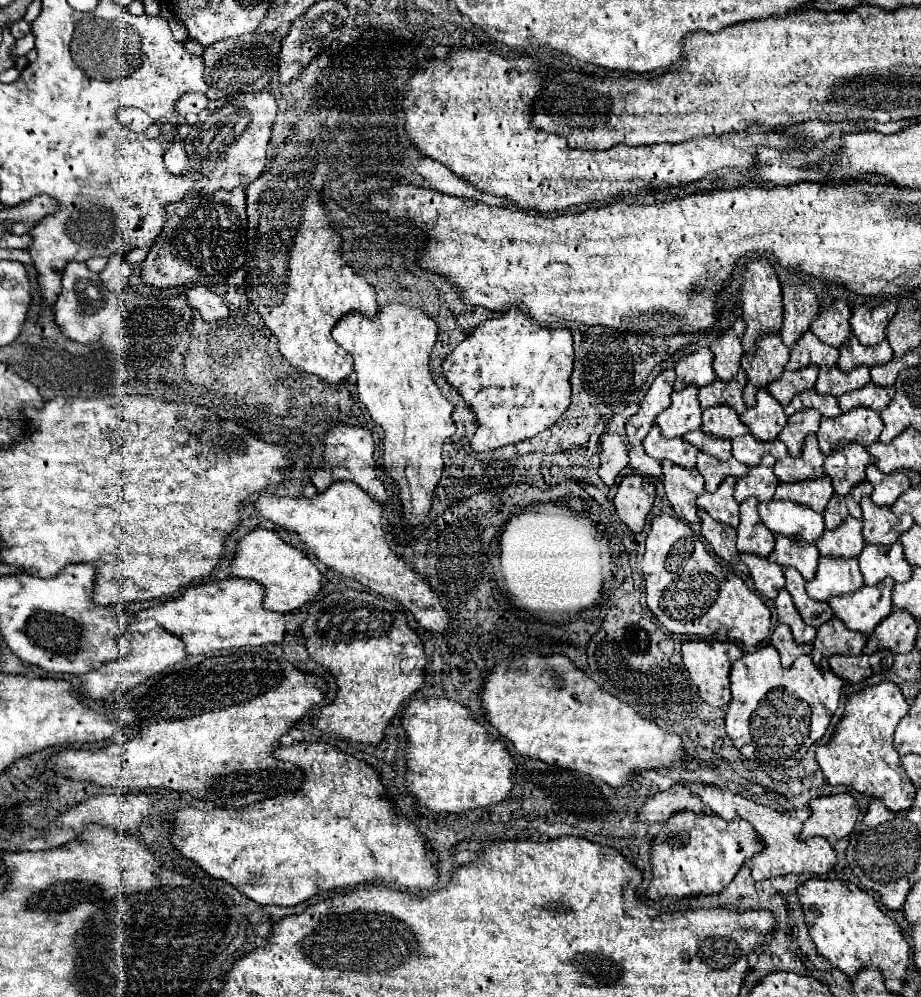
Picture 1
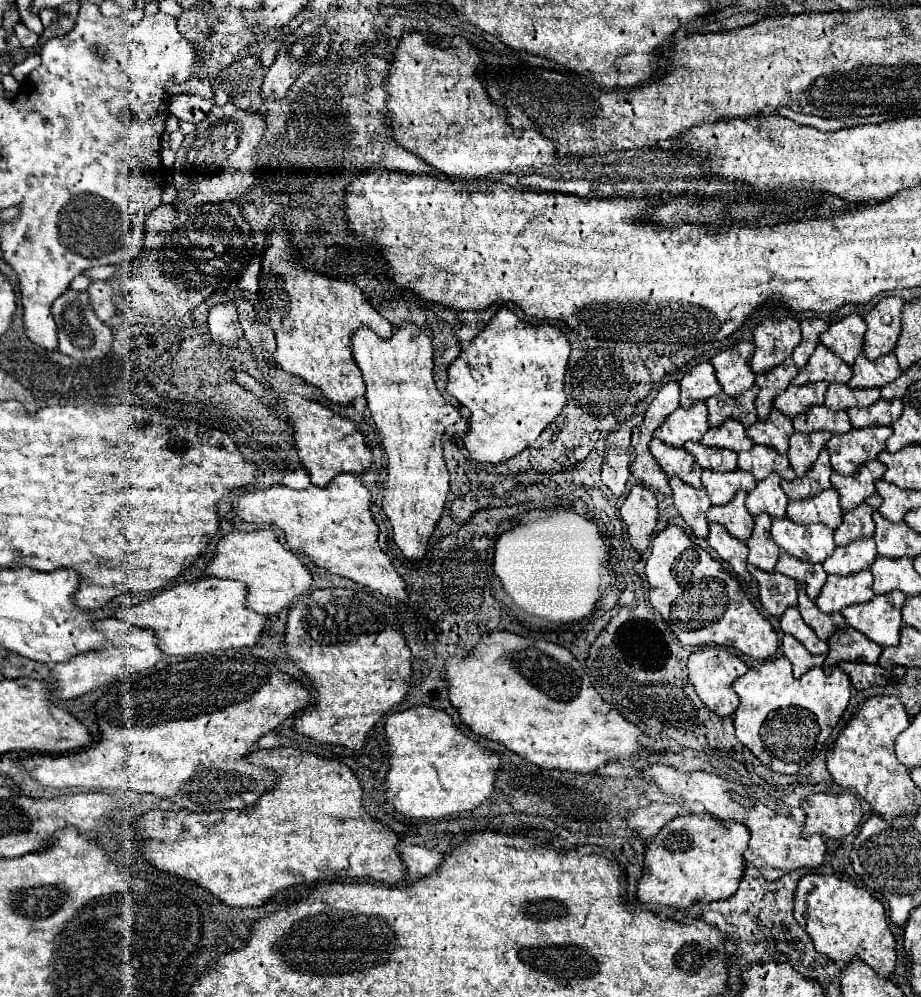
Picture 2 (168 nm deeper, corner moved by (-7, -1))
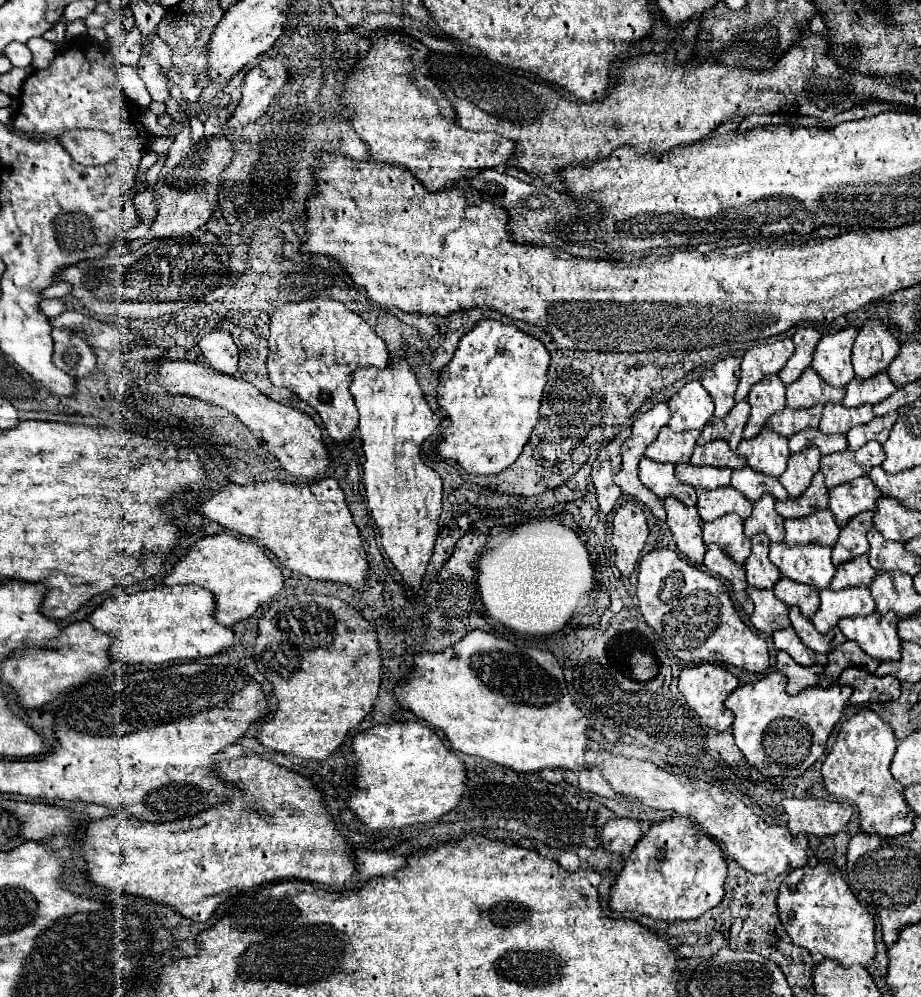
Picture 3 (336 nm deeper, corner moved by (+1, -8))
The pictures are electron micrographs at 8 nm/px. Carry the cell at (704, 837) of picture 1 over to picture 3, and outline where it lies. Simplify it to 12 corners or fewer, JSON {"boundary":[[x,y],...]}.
{"boundary":[[689,818],[651,826],[611,908],[691,920],[717,906],[727,862]]}

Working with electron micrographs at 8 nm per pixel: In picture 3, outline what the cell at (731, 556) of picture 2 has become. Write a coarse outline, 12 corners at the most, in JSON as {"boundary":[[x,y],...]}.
{"boundary":[[717,544],[707,546],[703,564],[733,584],[745,604],[747,580],[743,564],[731,560]]}

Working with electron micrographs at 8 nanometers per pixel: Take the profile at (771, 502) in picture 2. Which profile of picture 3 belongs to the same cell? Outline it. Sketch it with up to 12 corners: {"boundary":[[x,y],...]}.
{"boundary":[[775,498],[753,502],[745,520],[745,536],[765,532],[771,542],[785,536]]}

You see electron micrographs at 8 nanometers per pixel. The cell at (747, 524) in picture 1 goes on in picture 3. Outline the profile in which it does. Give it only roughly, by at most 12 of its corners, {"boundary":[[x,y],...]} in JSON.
{"boundary":[[751,538],[745,560],[747,582],[773,588],[779,570],[769,560],[769,538]]}

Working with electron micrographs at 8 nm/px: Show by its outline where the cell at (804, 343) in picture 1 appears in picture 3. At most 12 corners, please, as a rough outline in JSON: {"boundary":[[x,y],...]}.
{"boundary":[[811,366],[787,386],[787,406],[841,402],[845,388]]}

